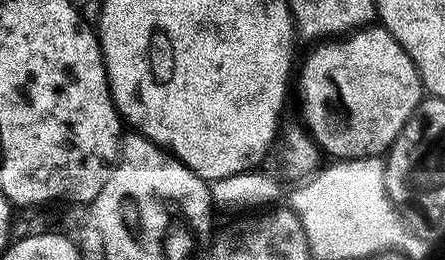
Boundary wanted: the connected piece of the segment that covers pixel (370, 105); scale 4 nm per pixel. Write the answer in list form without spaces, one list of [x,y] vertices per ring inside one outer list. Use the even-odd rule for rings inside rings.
[[[368,26],[358,29],[350,34],[344,34],[338,38],[328,38],[322,42],[316,43],[315,48],[303,60],[303,69],[298,69],[297,80],[299,76],[299,108],[303,111],[301,117],[302,123],[311,134],[311,139],[319,145],[324,153],[327,152],[333,156],[336,161],[361,159],[364,156],[382,157],[390,148],[391,143],[401,134],[405,122],[419,109],[420,102],[425,99],[425,89],[422,78],[419,76],[418,68],[410,58],[410,54],[395,40],[393,34],[386,31],[382,26]]]

